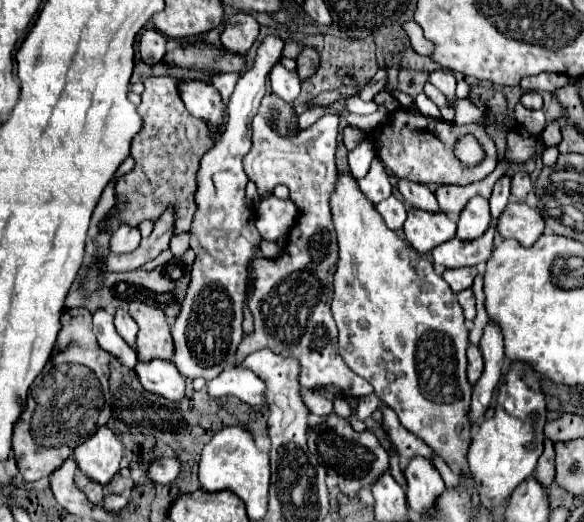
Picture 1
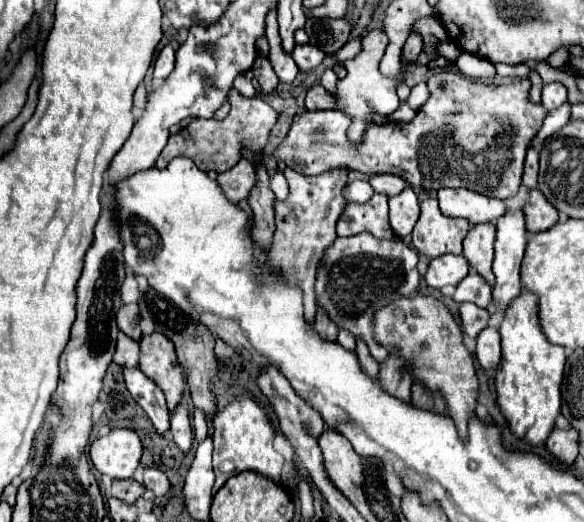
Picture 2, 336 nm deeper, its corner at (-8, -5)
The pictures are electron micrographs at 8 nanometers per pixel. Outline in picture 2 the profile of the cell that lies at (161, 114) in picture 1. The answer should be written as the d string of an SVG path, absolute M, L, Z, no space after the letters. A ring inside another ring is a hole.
M236 89L230 91L228 103L232 105L232 109L224 121L196 119L186 129L182 129L178 135L170 135L168 145L162 149L162 153L156 161L156 167L162 169L162 167L166 167L166 163L170 159L184 155L184 157L190 157L202 169L214 169L214 171L222 173L222 171L232 169L242 159L244 149L262 151L266 141L268 141L268 135L278 119L278 113L258 95L252 99L246 99Z

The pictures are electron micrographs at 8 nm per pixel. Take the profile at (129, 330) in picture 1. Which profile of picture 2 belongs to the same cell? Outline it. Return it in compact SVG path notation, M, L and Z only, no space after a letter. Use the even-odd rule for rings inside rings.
M136 303L120 307L120 311L118 311L118 327L120 327L120 331L124 331L126 335L130 335L136 341L140 341L140 325L138 325L138 321L140 321L140 311L138 311Z

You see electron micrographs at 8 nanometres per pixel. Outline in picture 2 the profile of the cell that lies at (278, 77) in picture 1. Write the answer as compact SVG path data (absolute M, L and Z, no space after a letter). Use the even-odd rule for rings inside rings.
M306 43L306 45L296 45L292 51L292 57L294 57L300 71L310 71L322 63L326 53L318 51L318 47Z

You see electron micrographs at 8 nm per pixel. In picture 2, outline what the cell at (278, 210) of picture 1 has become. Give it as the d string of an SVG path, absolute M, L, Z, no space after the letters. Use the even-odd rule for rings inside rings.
M352 181L352 183L344 189L344 195L346 195L348 201L364 203L364 201L368 201L368 199L374 195L374 191L368 187L366 181Z

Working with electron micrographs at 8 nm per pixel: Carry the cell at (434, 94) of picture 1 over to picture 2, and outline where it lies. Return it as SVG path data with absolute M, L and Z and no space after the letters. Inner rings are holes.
M444 41L444 43L440 43L440 47L438 47L438 55L442 55L442 57L448 57L452 63L458 59L458 55L460 55L460 49L454 45L454 43L450 43L450 41Z

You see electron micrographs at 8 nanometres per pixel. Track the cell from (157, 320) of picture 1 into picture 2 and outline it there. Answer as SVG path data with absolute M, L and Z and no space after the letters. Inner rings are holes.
M162 333L144 335L140 339L140 371L152 379L166 395L168 409L174 411L184 395L184 369L180 367L174 345Z

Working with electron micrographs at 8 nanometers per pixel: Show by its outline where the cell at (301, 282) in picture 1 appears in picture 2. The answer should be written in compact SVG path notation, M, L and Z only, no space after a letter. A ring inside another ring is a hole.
M360 233L360 235L352 235L352 237L338 237L334 241L334 245L324 253L324 257L318 265L318 279L316 279L318 305L322 305L328 311L330 319L338 327L352 331L354 337L362 337L368 343L370 353L376 361L384 361L388 349L374 341L374 313L382 305L386 305L398 297L414 297L418 293L420 273L418 273L416 265L418 265L418 253L412 251L410 247L406 247L402 241L394 243L394 241L378 239L370 233Z

